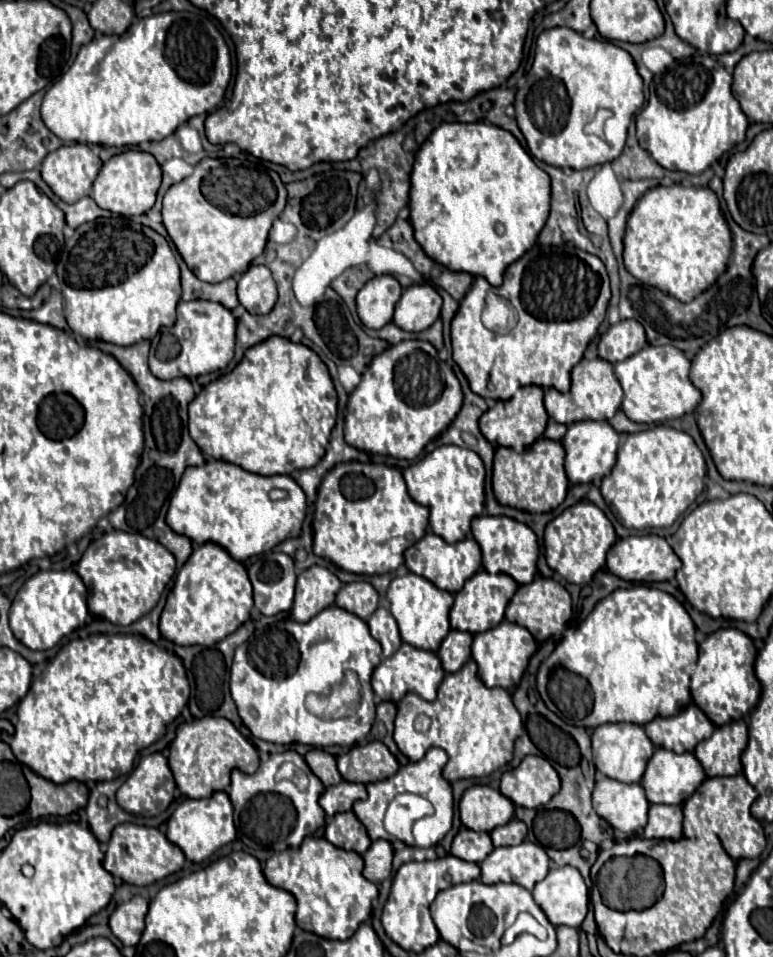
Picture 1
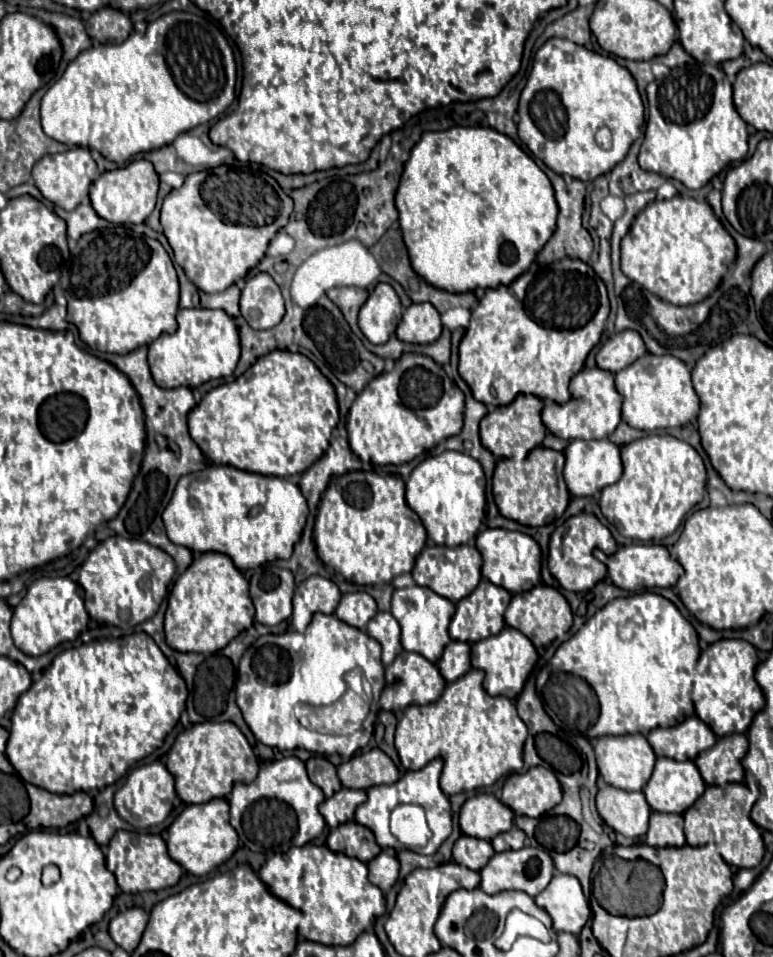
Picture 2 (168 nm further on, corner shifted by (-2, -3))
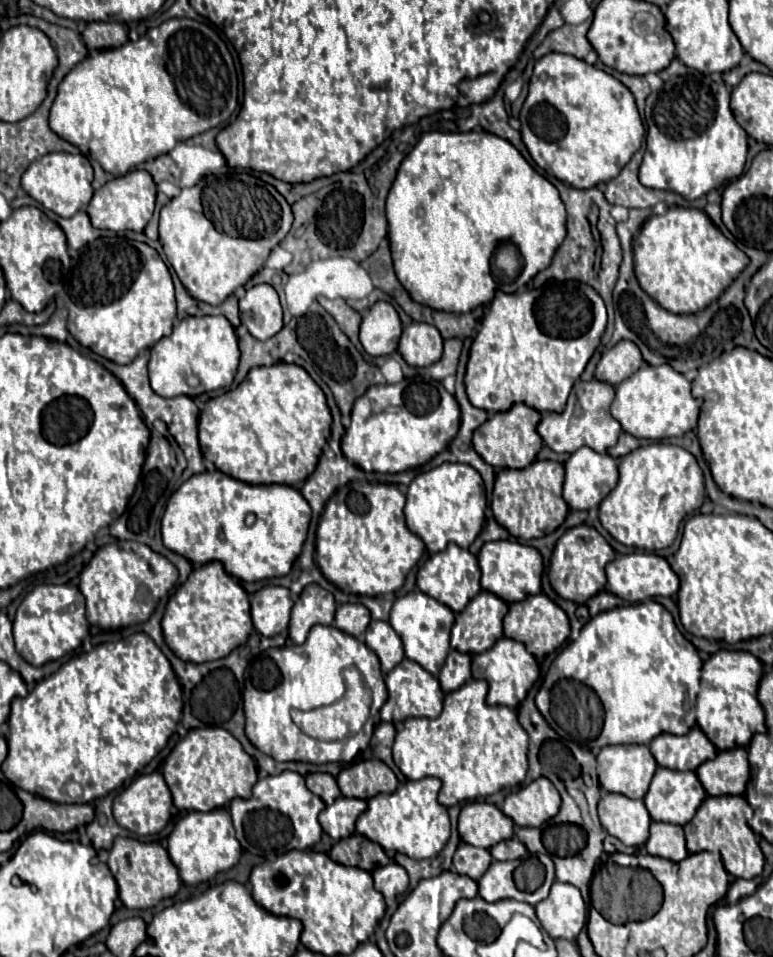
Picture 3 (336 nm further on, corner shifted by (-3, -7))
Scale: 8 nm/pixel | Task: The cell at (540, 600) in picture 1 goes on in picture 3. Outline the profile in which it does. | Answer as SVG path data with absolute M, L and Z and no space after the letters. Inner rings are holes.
M545 594L527 596L527 600L509 604L509 612L503 620L503 634L507 638L523 642L535 658L545 658L547 654L555 652L565 642L565 638L569 636L569 628L571 626L569 626L567 614Z

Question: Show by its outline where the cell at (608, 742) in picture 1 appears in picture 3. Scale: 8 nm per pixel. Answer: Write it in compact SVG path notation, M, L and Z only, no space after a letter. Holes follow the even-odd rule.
M645 744L603 746L597 754L601 786L627 798L643 798L655 770L657 762Z

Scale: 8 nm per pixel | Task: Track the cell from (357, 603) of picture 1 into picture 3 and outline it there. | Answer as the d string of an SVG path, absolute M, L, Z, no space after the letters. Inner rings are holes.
M341 604L335 612L335 626L355 638L363 638L363 632L369 622L371 612L363 604Z

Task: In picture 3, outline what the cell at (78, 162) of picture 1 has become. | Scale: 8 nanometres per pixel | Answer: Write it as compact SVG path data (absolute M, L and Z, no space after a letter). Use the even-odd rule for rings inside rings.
M67 152L45 154L27 168L27 172L21 178L21 188L57 216L71 218L75 212L83 210L93 196L91 174L89 174L91 170L93 168L83 154L67 154Z

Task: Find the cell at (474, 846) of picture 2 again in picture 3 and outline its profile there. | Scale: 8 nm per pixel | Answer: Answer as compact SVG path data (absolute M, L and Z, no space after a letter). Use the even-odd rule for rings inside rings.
M465 842L459 844L459 848L453 856L453 866L457 868L457 872L463 876L469 876L473 880L479 880L491 862L493 862L493 858L491 858L489 850L477 848L477 846L471 846Z

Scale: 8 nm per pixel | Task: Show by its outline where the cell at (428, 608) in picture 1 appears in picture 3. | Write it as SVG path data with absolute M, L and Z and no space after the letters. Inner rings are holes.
M413 590L395 600L391 608L389 624L395 628L395 632L403 640L405 656L409 660L415 660L423 668L427 668L427 672L431 672L433 676L437 676L439 668L443 666L443 660L447 658L447 652L451 650L449 636L451 636L453 620L455 620L455 612L451 612L451 608L447 608L445 604L437 602L435 598L427 596L421 590Z

